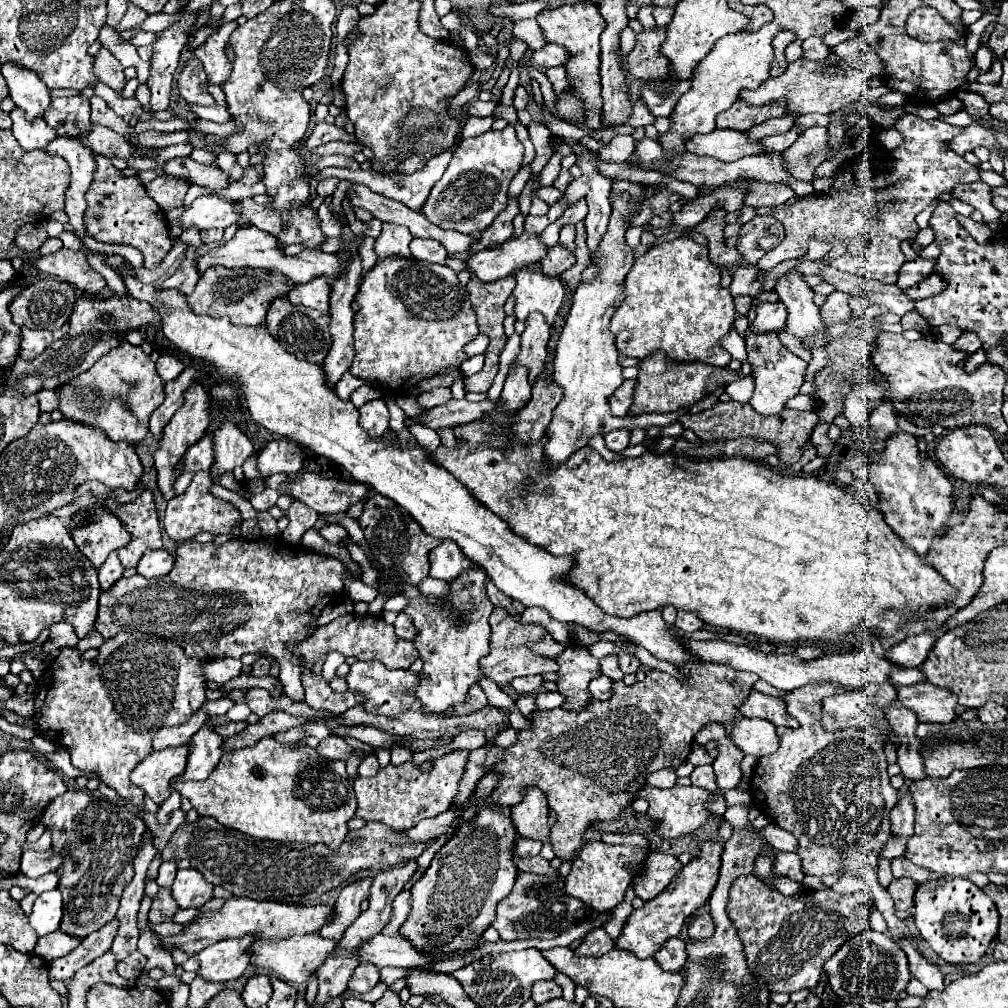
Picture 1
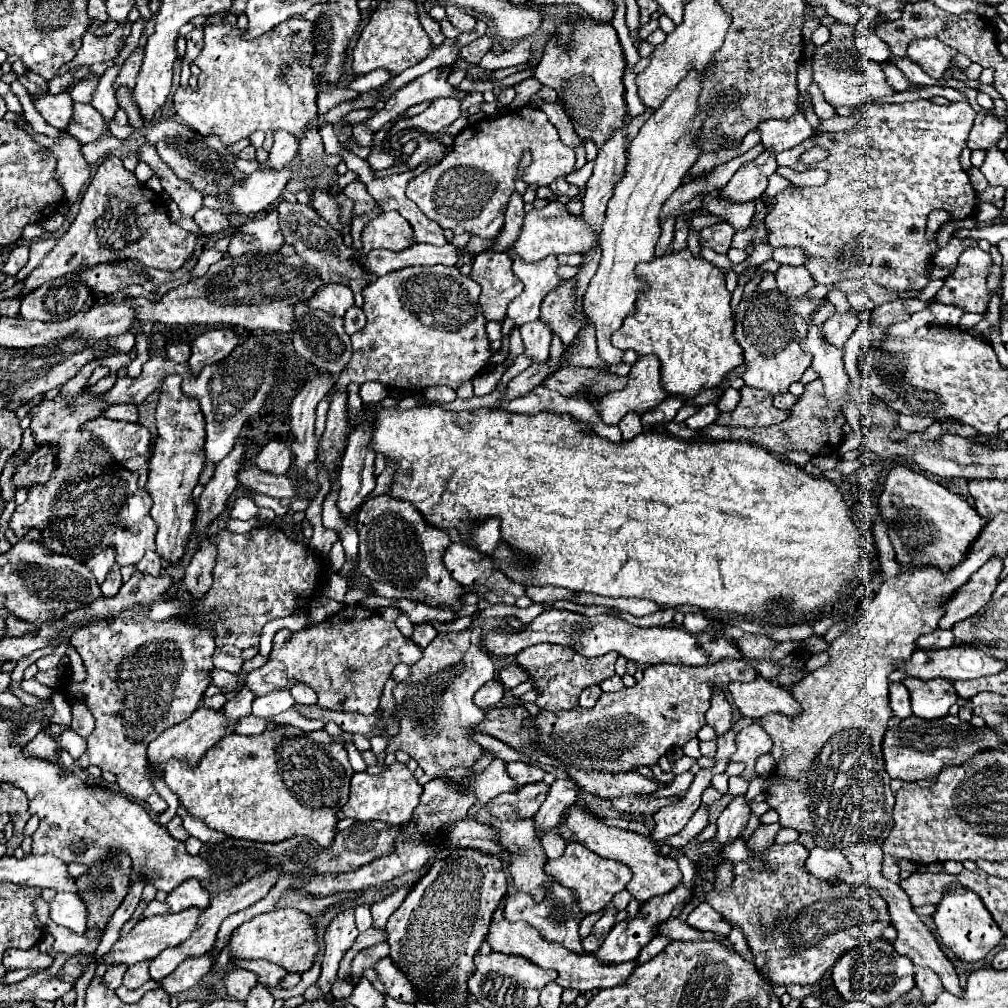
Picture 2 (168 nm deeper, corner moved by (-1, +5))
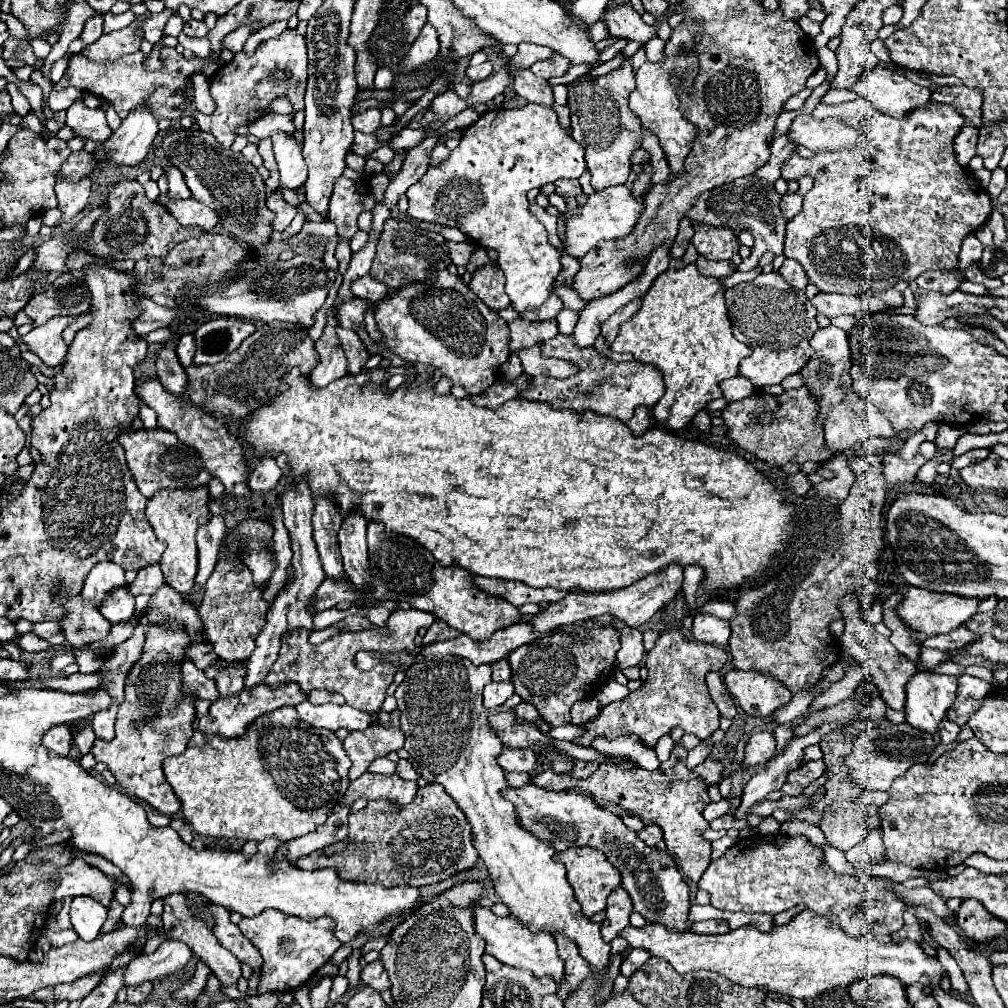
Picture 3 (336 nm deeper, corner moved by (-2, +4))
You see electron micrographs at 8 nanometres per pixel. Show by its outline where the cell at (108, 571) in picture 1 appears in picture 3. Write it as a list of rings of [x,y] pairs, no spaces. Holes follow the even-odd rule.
[[[116,588],[116,592],[108,592],[104,596],[104,604],[100,606],[100,612],[112,622],[126,622],[134,614],[134,596],[128,588]]]

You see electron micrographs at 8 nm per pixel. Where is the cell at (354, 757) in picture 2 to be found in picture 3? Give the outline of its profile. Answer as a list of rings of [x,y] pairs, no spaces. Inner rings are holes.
[[[387,757],[374,760],[368,767],[369,772],[379,773],[384,775],[392,775],[396,771],[395,763]]]

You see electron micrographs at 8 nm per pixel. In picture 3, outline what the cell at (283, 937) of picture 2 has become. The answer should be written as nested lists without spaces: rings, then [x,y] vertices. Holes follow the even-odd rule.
[[[264,910],[260,916],[242,918],[238,922],[240,932],[260,950],[264,964],[257,987],[260,994],[294,990],[308,982],[308,978],[328,962],[328,958],[338,950],[340,940],[332,934],[332,920],[300,920],[298,916],[284,916],[276,910]]]

